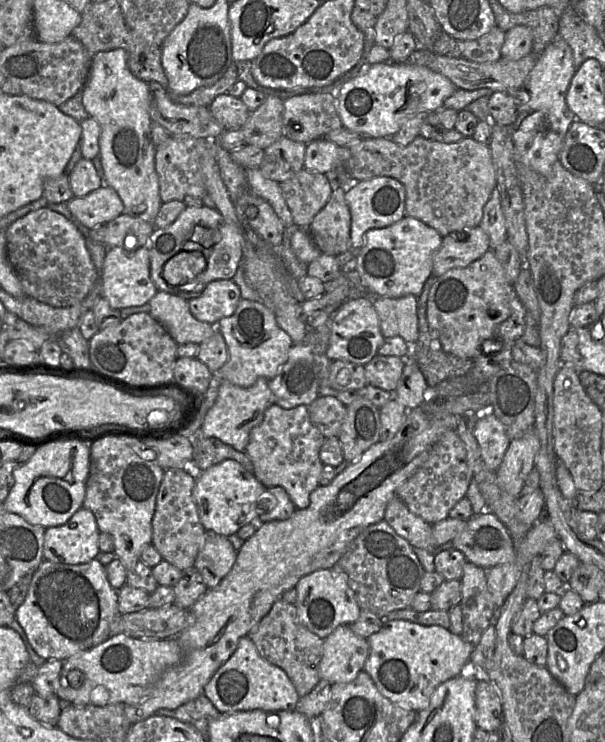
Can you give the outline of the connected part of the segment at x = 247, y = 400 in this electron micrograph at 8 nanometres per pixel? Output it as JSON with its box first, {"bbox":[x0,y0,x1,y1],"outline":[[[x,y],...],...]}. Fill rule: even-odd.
{"bbox":[201,377,275,452],"outline":[[[260,377],[252,386],[244,388],[223,380],[214,405],[204,417],[201,434],[205,437],[217,438],[234,449],[244,452],[252,429],[262,422],[266,409],[275,404],[275,396],[268,382],[269,379]]]}

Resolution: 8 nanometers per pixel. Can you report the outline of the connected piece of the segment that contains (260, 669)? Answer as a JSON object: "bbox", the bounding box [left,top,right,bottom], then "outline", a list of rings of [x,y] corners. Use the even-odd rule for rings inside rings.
{"bbox":[203,636,300,714],"outline":[[[249,636],[240,639],[232,656],[205,685],[203,694],[222,714],[255,709],[294,711],[300,698],[286,672],[264,659]]]}

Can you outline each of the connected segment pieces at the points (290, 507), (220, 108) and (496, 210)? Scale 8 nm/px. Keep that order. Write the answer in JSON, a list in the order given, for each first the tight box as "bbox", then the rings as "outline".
[{"bbox":[258,488,295,524],"outline":[[[267,488],[258,500],[258,524],[286,520],[292,516],[295,510],[295,505],[283,488]]]},{"bbox":[208,93,250,130],"outline":[[[229,93],[217,96],[208,108],[223,130],[241,130],[250,115],[241,98]]]},{"bbox":[480,187,507,249],"outline":[[[497,187],[490,195],[484,207],[484,214],[480,223],[490,240],[490,249],[497,249],[507,240],[506,219],[502,210],[501,196]]]}]

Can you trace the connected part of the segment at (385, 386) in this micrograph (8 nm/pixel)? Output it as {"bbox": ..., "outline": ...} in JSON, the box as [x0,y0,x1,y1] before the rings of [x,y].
{"bbox":[364,354,404,393],"outline":[[[376,354],[364,365],[367,384],[393,393],[404,367],[400,357]]]}

